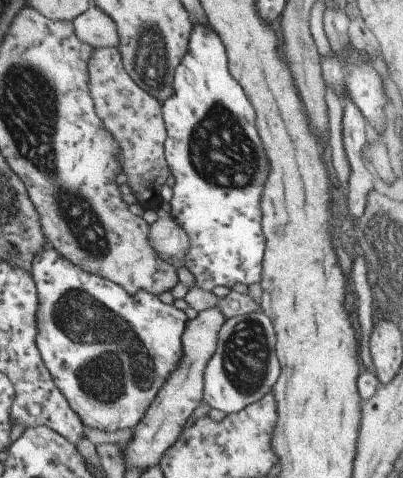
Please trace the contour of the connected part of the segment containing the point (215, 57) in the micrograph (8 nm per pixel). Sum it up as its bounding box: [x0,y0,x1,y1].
[161,19,268,291]

